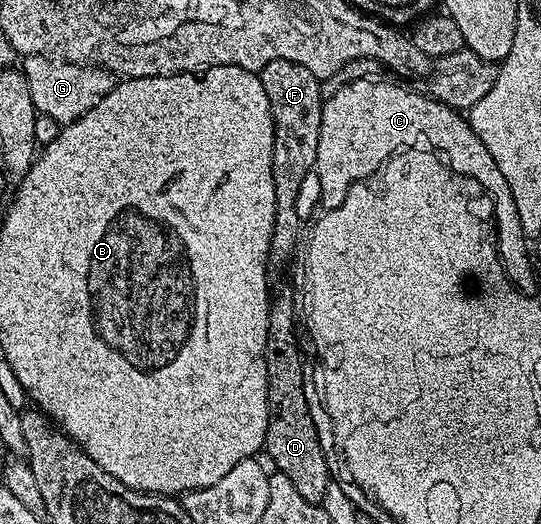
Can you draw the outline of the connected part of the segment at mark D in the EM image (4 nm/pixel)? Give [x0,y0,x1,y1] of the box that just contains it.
[263,287,331,505]

